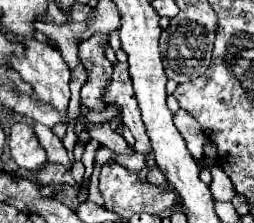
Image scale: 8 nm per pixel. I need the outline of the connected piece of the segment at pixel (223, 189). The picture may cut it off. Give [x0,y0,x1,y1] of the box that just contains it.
[203,165,236,201]

